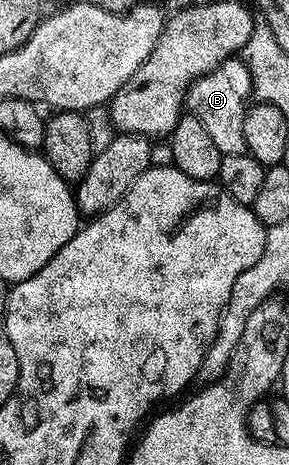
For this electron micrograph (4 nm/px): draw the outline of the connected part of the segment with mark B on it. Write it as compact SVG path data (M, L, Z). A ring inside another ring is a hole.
M243 59L223 60L213 72L198 78L188 87L186 97L187 115L198 118L202 127L210 134L214 146L218 146L221 156L247 152L246 137L242 135L242 122L246 111L244 99L252 92L252 79Z

